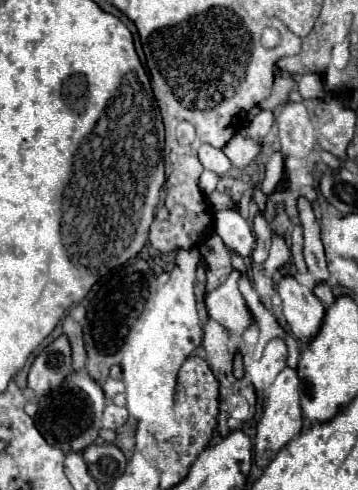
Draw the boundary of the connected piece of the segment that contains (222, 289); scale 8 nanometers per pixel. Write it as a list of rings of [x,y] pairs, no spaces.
[[[233,269],[225,284],[215,288],[213,292],[207,292],[205,294],[205,310],[213,320],[217,320],[227,330],[243,334],[243,330],[251,322],[251,314],[237,288],[239,276],[241,276],[241,272]]]

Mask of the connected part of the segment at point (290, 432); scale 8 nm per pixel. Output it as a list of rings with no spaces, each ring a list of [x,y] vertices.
[[[283,368],[279,372],[279,376],[273,380],[273,384],[267,386],[267,392],[265,392],[265,406],[263,406],[261,420],[257,424],[257,436],[255,436],[255,446],[253,446],[255,464],[259,468],[267,468],[267,464],[275,458],[275,454],[289,440],[293,440],[301,432],[301,428],[303,428],[303,412],[301,412],[301,404],[299,404],[297,372],[291,368]]]

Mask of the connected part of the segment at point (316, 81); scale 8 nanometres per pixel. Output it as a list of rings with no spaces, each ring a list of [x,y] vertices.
[[[319,74],[299,76],[297,78],[297,90],[305,100],[307,98],[317,98],[317,100],[325,98],[325,86],[323,86],[323,78]]]

